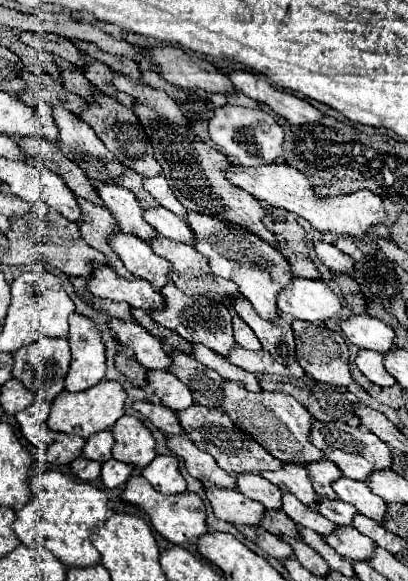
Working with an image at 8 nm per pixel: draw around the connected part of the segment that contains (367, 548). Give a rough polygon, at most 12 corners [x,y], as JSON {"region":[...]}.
{"region":[[354,527],[326,537],[342,557],[370,561],[376,543]]}

